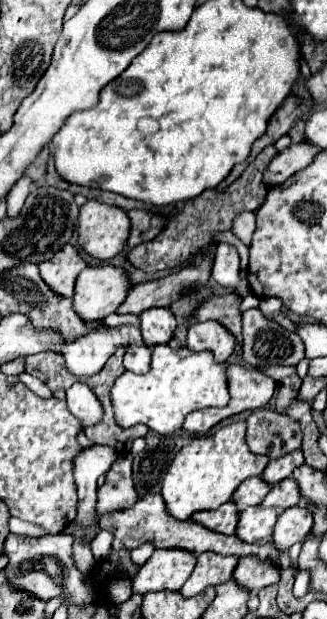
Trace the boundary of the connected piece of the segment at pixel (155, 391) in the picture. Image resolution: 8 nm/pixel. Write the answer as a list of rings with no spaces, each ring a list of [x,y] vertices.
[[[154,346],[148,374],[124,372],[112,386],[110,398],[120,428],[146,424],[152,432],[172,434],[182,428],[184,418],[200,408],[226,406],[226,362],[218,364],[210,352],[192,352],[186,346],[178,352],[170,346]]]

